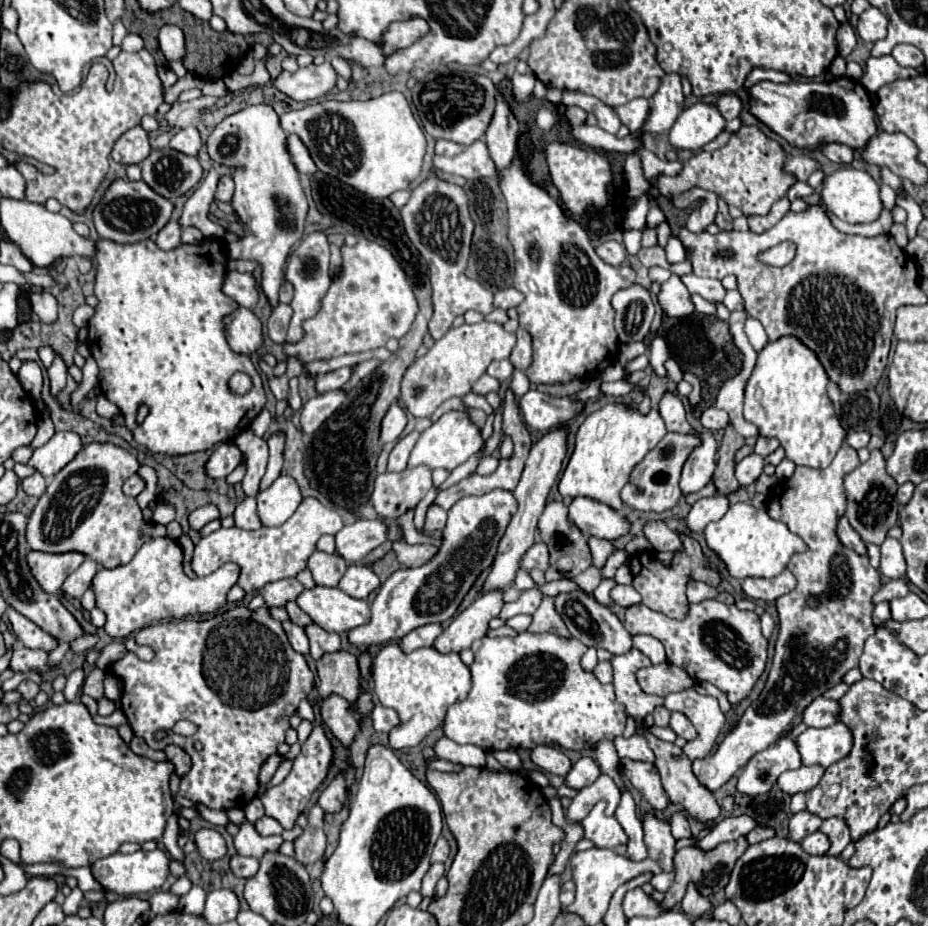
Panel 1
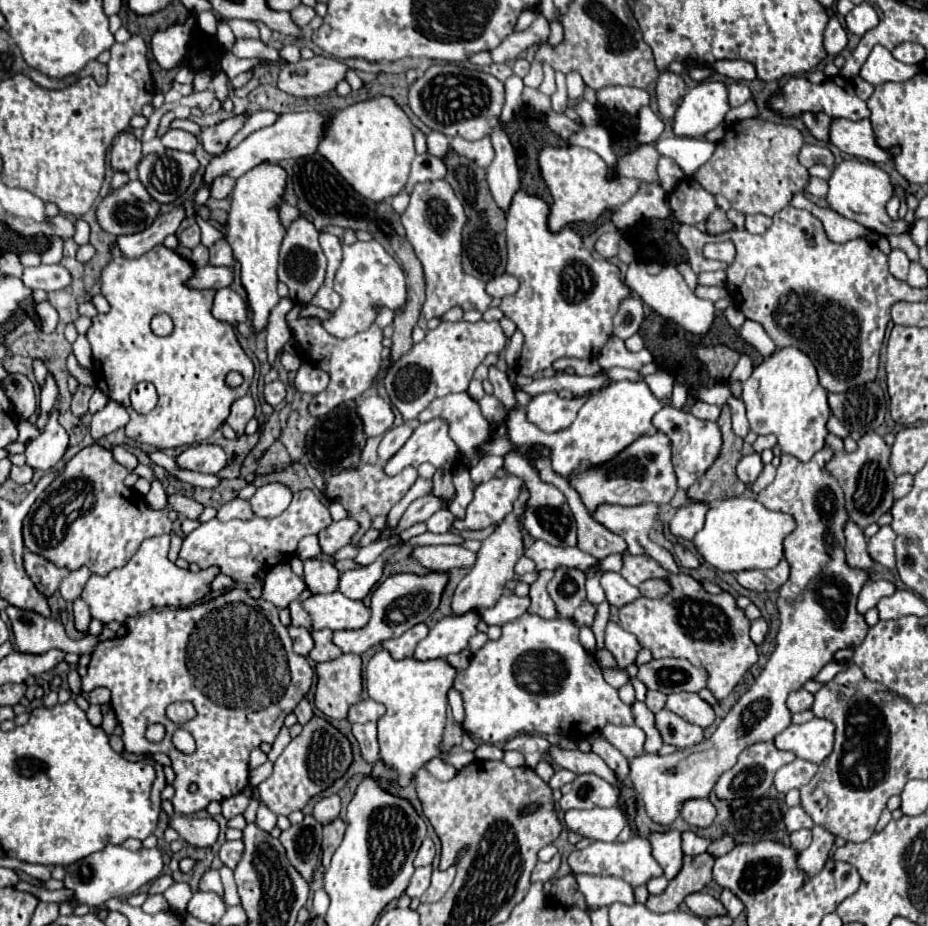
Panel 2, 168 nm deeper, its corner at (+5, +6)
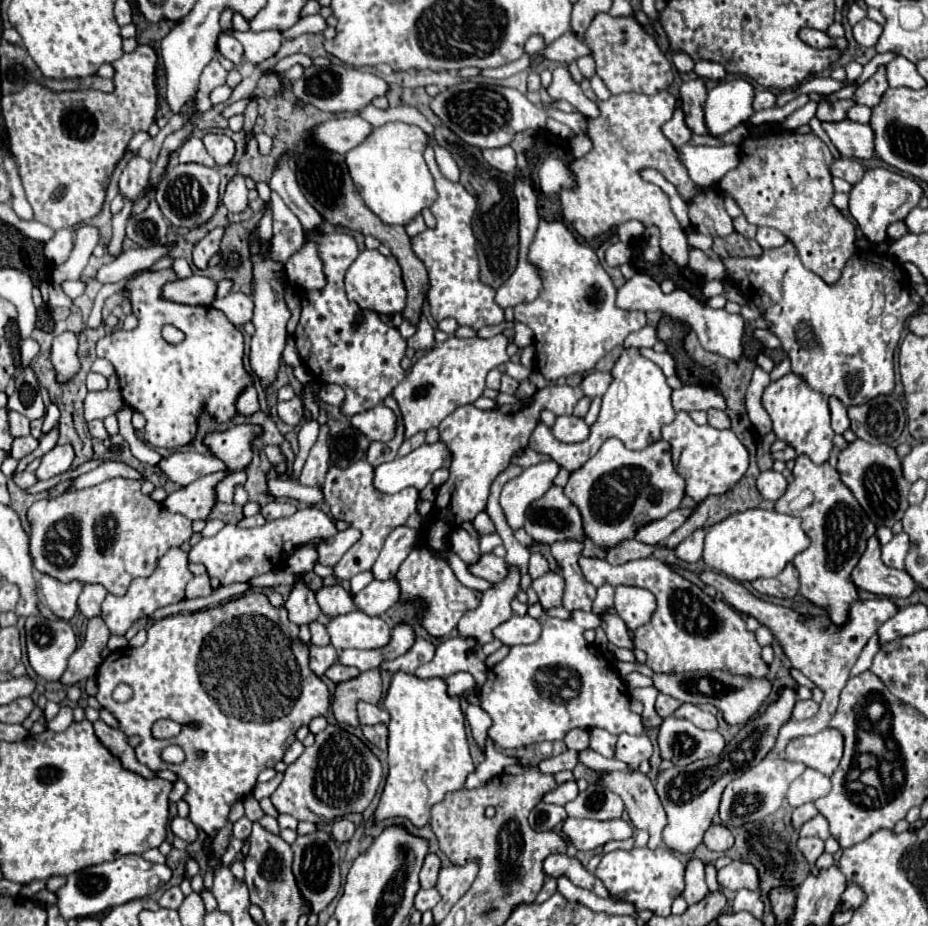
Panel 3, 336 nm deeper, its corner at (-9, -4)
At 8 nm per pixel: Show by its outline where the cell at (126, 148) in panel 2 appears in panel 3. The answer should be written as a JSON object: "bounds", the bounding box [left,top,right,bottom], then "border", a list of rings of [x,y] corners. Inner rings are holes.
{"bounds":[119,156,151,198],"border":[[[133,156],[129,160],[129,164],[125,166],[121,178],[119,178],[119,190],[125,198],[137,198],[137,194],[147,186],[147,178],[151,174],[151,162],[141,158],[141,156]]]}

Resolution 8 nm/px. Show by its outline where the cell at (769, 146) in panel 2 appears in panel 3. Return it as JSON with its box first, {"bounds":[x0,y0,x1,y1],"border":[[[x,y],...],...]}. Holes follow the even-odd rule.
{"bounds":[719,132,855,284],"border":[[[781,132],[749,136],[739,144],[749,148],[749,154],[741,152],[741,162],[735,170],[727,172],[719,182],[719,190],[731,196],[743,210],[747,222],[753,226],[771,226],[781,230],[797,248],[805,268],[821,276],[827,284],[833,284],[849,256],[855,252],[855,226],[831,204],[833,184],[829,166],[833,162],[831,150],[809,132]]]}

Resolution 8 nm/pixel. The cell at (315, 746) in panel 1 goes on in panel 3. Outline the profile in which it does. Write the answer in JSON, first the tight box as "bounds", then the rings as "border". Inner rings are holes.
{"bounds":[271,724,381,824],"border":[[[329,724],[315,736],[315,744],[305,748],[305,752],[293,764],[287,766],[283,782],[271,794],[271,802],[281,814],[291,814],[295,820],[307,820],[315,824],[329,822],[333,818],[341,818],[351,812],[363,812],[371,804],[379,788],[379,782],[381,782],[381,764],[375,758],[375,754],[355,734]]]}

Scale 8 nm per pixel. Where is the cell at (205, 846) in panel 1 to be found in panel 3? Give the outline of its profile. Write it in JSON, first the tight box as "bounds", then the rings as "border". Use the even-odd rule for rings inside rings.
{"bounds":[171,816,199,842],"border":[[[177,816],[177,818],[171,822],[171,830],[173,830],[175,836],[183,838],[185,842],[195,842],[195,840],[199,838],[197,826],[195,826],[189,818],[179,818],[179,816]]]}

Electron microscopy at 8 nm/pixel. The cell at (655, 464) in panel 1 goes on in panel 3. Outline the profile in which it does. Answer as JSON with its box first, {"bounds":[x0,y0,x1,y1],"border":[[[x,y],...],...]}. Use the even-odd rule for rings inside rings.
{"bounds":[565,438,685,548],"border":[[[609,438],[591,460],[571,474],[565,494],[581,510],[587,538],[609,548],[631,538],[639,526],[677,510],[685,496],[685,482],[673,466],[669,442],[659,440],[645,450],[627,450],[621,440]]]}

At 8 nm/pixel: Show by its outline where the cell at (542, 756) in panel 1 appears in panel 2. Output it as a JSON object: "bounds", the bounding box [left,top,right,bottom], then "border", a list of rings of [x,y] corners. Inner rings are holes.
{"bounds":[549,746,625,788],"border":[[[553,746],[549,750],[549,754],[553,756],[555,764],[579,774],[597,774],[599,778],[607,780],[609,784],[613,784],[615,788],[623,788],[625,784],[617,780],[617,774],[595,754],[595,752],[581,752],[581,750],[561,750],[557,746]]]}

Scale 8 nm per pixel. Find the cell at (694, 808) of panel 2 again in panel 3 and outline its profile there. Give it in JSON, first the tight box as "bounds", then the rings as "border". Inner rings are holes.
{"bounds":[703,824,733,852],"border":[[[711,824],[703,836],[703,842],[707,844],[709,850],[715,852],[725,852],[733,846],[733,834],[729,832],[727,826],[723,824]]]}

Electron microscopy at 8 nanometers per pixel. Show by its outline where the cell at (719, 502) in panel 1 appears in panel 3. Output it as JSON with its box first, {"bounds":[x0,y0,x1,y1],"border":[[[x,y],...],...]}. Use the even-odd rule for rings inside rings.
{"bounds":[675,528,705,562],"border":[[[705,528],[695,530],[695,534],[687,536],[687,538],[675,548],[677,556],[679,556],[681,560],[685,560],[685,562],[697,562],[697,560],[701,558],[701,554],[703,554],[703,538],[705,538]]]}

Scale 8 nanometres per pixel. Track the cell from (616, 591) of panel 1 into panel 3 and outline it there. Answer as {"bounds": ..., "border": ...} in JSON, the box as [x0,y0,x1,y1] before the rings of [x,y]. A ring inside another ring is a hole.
{"bounds":[615,586,655,630],"border":[[[617,586],[615,588],[615,610],[623,618],[629,630],[635,630],[649,622],[655,612],[655,596],[639,586]]]}

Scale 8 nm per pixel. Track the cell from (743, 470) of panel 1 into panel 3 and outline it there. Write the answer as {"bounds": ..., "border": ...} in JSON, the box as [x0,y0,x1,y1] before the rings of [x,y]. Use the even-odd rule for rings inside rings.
{"bounds":[757,470,787,502],"border":[[[765,470],[757,478],[757,490],[767,500],[773,500],[775,502],[785,492],[785,488],[787,488],[787,480],[785,480],[785,476],[781,472]]]}

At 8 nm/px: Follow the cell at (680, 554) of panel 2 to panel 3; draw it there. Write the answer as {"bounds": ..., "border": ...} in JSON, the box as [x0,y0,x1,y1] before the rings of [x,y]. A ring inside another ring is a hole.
{"bounds":[699,570,897,752],"border":[[[703,570],[699,572],[699,580],[705,582],[707,586],[713,586],[717,588],[723,598],[739,612],[745,612],[745,614],[751,614],[755,616],[761,624],[769,626],[771,632],[775,634],[775,638],[781,642],[787,658],[791,660],[791,664],[801,670],[811,682],[815,682],[823,692],[825,692],[825,698],[821,702],[821,708],[819,712],[813,716],[813,718],[807,718],[807,720],[801,720],[797,724],[785,724],[781,728],[781,734],[779,734],[779,740],[777,740],[777,746],[773,748],[773,752],[781,752],[787,742],[791,738],[797,738],[797,736],[809,736],[809,734],[817,734],[819,730],[827,728],[831,716],[835,714],[837,710],[837,702],[839,702],[839,694],[849,678],[849,670],[851,666],[857,662],[859,658],[859,652],[863,650],[863,646],[867,644],[867,640],[877,632],[877,628],[889,620],[891,616],[897,614],[897,606],[889,600],[889,598],[873,598],[873,600],[865,600],[865,602],[855,602],[851,606],[851,614],[849,614],[849,624],[843,626],[843,628],[837,628],[833,626],[827,616],[819,616],[819,618],[801,618],[797,616],[797,612],[789,610],[789,608],[783,608],[783,606],[777,606],[777,604],[771,604],[771,602],[763,602],[759,598],[755,598],[751,592],[747,592],[739,582],[735,580],[729,580],[727,576],[719,574],[719,572],[713,572],[713,570]]]}

